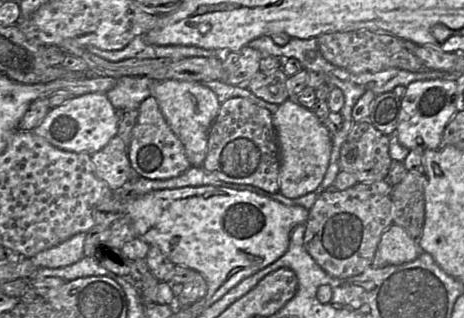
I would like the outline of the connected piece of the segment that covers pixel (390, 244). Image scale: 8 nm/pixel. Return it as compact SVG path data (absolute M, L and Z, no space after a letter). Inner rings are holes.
M391 224L381 235L380 242L376 249L372 266L381 268L388 265L399 265L411 262L423 251L418 245L417 239L412 238L408 232L396 224Z

